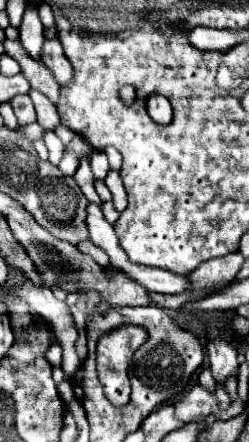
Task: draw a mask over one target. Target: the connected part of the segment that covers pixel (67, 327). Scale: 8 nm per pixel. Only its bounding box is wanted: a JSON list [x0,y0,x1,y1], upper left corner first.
[18,282,81,379]

